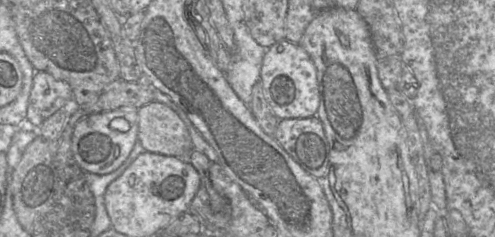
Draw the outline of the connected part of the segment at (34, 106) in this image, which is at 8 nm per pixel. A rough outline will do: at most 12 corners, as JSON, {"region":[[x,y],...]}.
{"region":[[35,72],[26,118],[40,126],[73,102],[68,83]]}

